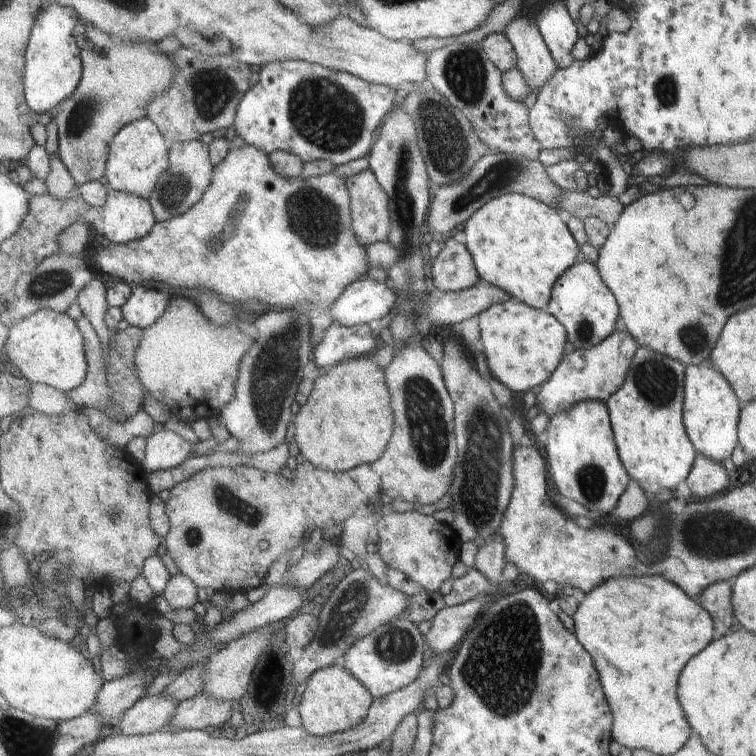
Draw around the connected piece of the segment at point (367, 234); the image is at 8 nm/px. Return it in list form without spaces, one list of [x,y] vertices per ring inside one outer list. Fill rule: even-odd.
[[[370,167],[370,170],[348,178],[347,185],[353,200],[352,222],[360,244],[368,249],[379,242],[390,243],[391,197],[380,184],[376,172]]]

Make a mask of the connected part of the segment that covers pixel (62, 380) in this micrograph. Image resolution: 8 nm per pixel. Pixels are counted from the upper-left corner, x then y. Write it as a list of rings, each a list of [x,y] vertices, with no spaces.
[[[50,309],[39,310],[36,314],[24,318],[24,320],[11,327],[11,333],[12,336],[7,344],[6,355],[18,369],[17,373],[29,378],[36,384],[47,384],[64,392],[76,390],[78,386],[82,386],[86,382],[90,364],[88,364],[85,336],[80,330],[80,326],[76,324],[76,320],[70,318],[66,313],[60,314]]]

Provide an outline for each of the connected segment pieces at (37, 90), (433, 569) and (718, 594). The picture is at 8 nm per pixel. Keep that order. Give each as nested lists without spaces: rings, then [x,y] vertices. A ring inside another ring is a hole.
[[[46,1],[44,10],[36,18],[31,43],[27,52],[25,85],[28,104],[34,112],[45,114],[72,98],[84,74],[83,40],[74,36],[76,24],[82,21],[80,10]]]
[[[387,511],[375,520],[380,541],[378,553],[390,570],[402,571],[410,580],[418,582],[426,590],[442,590],[442,584],[452,578],[452,570],[460,561],[460,552],[464,544],[453,525],[440,522],[434,516],[416,511]]]
[[[715,582],[708,586],[708,588],[705,588],[704,592],[697,599],[700,606],[712,618],[714,639],[730,634],[732,624],[734,624],[731,582]]]

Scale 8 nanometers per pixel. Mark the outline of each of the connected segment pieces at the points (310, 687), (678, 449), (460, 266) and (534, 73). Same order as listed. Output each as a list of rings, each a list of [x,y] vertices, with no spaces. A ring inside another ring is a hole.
[[[343,663],[328,666],[315,672],[307,682],[307,689],[299,705],[302,726],[310,734],[319,737],[334,736],[358,728],[368,718],[375,699],[368,686],[358,676],[354,676]]]
[[[638,347],[622,388],[605,402],[622,466],[645,493],[655,498],[674,495],[679,482],[688,478],[697,455],[683,423],[685,372],[681,362]]]
[[[447,237],[445,245],[442,254],[429,267],[437,288],[446,292],[474,288],[480,276],[476,260],[467,244]]]
[[[517,15],[503,30],[518,57],[518,70],[522,72],[530,92],[540,94],[546,82],[556,74],[558,66],[552,58],[539,28],[526,16]]]

